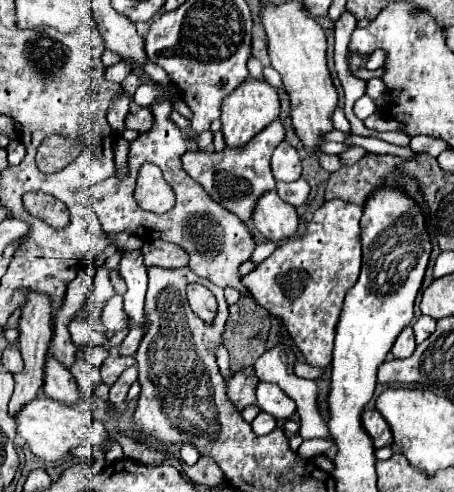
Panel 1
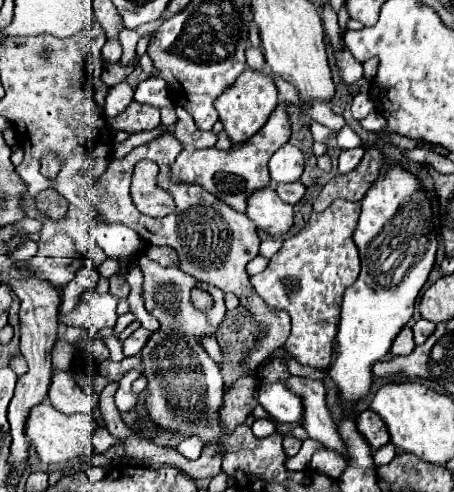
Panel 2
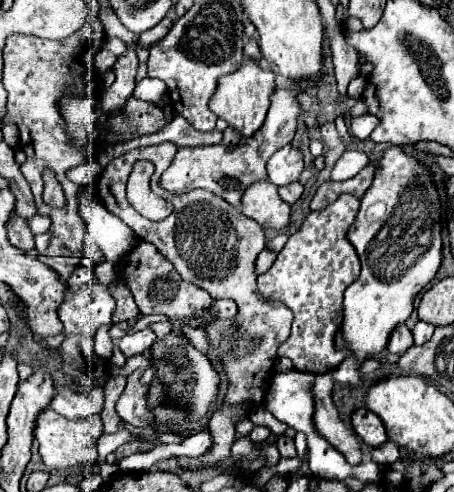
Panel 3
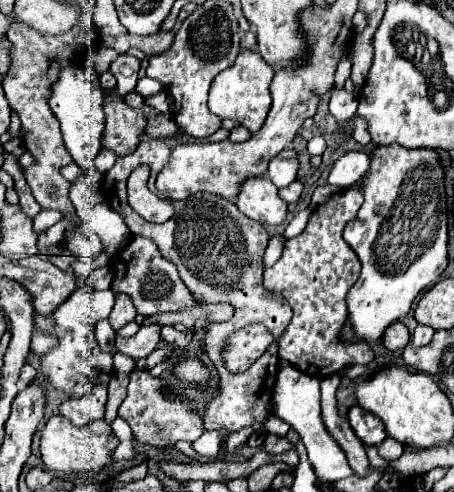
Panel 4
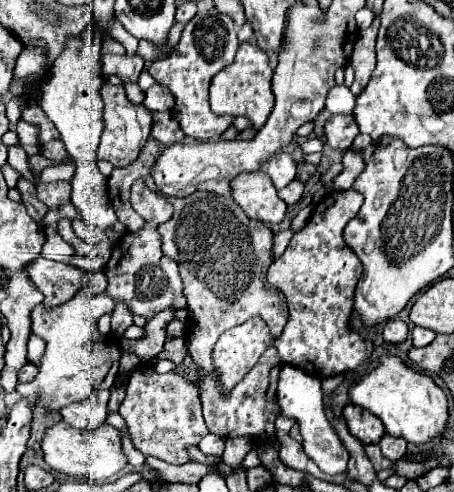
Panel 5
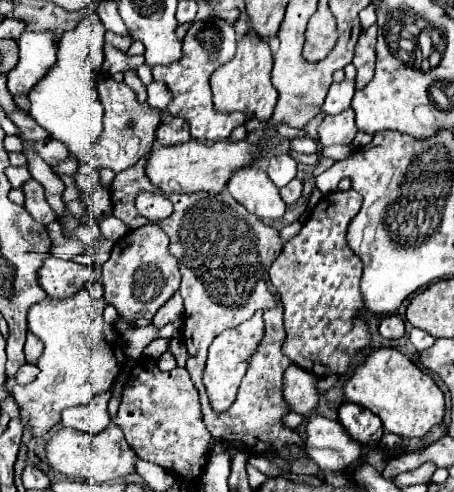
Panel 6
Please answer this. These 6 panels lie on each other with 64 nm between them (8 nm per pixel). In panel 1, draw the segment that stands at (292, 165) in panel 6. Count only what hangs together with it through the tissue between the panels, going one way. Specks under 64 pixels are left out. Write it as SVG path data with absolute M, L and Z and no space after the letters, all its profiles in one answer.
M282 142L274 150L274 154L272 154L272 174L280 182L294 182L294 180L300 178L300 174L302 174L300 156L298 156L296 148L290 146L288 142Z

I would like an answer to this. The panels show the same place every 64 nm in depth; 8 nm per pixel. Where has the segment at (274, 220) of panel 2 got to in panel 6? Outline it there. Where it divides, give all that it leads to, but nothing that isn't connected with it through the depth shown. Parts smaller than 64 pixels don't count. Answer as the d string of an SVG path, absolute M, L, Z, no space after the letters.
M246 166L234 172L228 180L228 190L234 200L262 220L278 220L286 210L280 188L258 166Z

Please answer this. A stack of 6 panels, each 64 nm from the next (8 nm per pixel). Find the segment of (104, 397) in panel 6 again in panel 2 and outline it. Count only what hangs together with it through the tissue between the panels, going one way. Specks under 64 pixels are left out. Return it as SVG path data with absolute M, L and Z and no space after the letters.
M54 372L48 398L50 398L50 404L62 414L76 414L76 412L90 414L99 404L98 395L84 390L82 392L76 386L74 378L66 372Z

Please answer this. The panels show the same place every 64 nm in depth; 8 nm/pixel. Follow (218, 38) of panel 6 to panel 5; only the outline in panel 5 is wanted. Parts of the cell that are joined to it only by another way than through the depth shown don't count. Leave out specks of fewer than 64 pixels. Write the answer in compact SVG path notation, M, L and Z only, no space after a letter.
M210 10L208 14L198 14L186 24L180 42L168 60L154 60L150 64L148 72L152 74L152 78L158 84L168 86L170 92L174 94L172 112L178 118L180 126L184 128L186 136L200 142L218 140L224 134L224 130L232 126L232 116L216 116L210 110L208 86L216 72L232 64L236 50L238 50L238 38L232 18Z

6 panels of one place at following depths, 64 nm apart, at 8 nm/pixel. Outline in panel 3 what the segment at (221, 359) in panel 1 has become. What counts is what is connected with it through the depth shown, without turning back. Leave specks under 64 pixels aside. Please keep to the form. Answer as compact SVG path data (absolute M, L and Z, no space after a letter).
M184 325L182 327L182 332L190 337L191 342L199 351L206 353L211 347L211 344L208 342L206 336L206 332L204 332L203 329L192 328L190 326Z

